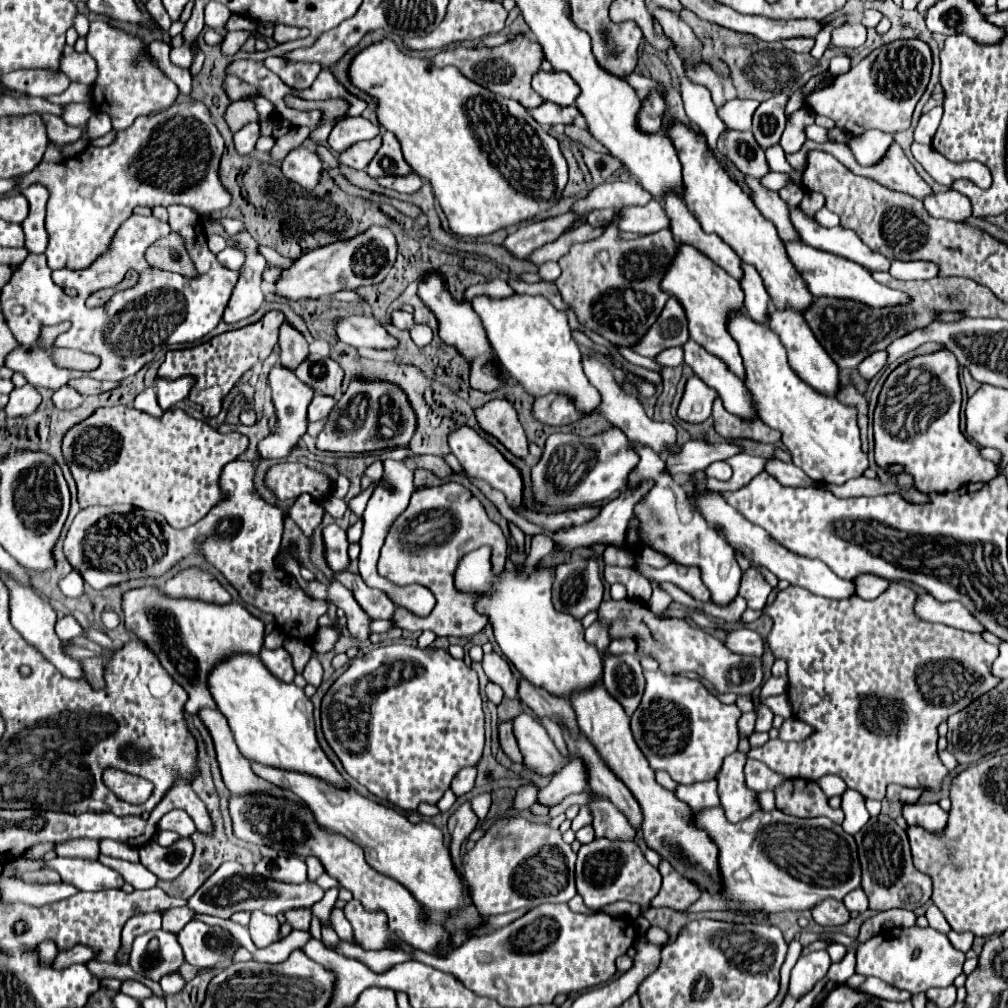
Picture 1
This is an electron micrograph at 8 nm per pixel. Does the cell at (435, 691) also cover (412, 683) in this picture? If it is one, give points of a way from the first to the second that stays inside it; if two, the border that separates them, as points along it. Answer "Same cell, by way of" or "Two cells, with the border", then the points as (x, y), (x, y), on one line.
Same cell, by way of (423, 687)

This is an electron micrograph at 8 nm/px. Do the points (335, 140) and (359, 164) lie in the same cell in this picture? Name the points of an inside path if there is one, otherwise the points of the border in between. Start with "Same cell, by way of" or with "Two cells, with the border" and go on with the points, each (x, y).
Two cells, with the border (339, 155), (342, 152), (348, 151), (348, 148), (351, 148), (354, 144), (360, 143), (361, 141), (373, 140), (376, 139), (376, 136), (381, 135)

